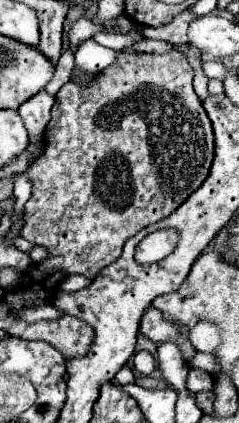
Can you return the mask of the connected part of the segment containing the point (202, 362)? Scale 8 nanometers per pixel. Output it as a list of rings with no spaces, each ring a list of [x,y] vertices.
[[[199,351],[196,352],[193,360],[188,364],[188,366],[191,369],[204,369],[206,372],[211,373],[212,375],[218,373],[220,370],[220,366],[212,354]]]

